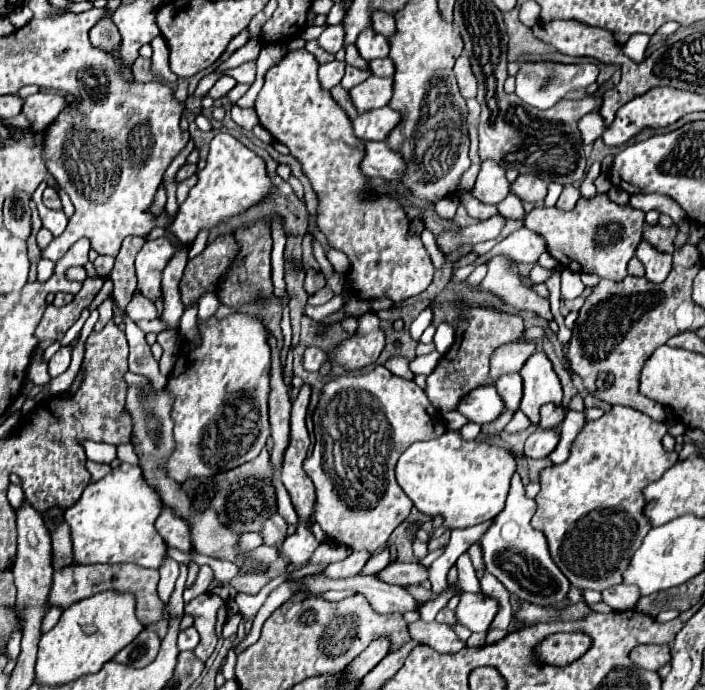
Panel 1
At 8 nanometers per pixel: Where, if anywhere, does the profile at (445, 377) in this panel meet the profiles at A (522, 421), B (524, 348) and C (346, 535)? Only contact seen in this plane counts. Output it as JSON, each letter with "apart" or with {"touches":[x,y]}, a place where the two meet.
{"A":"apart","B":{"touches":[491,354]},"C":{"touches":[431,403]}}

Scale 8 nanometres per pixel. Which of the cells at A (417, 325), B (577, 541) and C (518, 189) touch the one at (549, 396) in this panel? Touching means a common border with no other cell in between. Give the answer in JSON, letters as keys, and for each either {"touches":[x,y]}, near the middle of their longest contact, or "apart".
{"A":"apart","B":"apart","C":"apart"}

